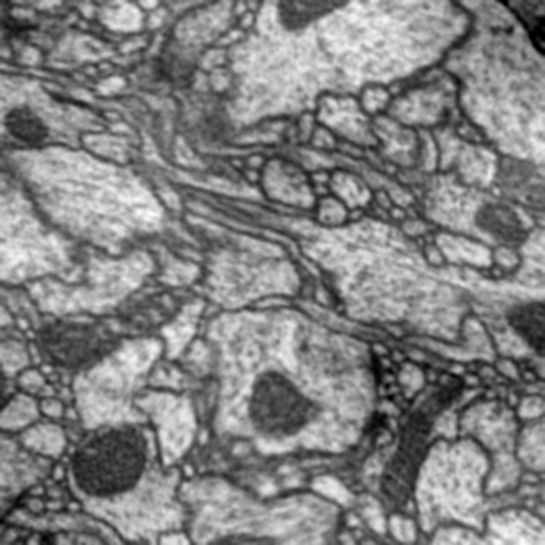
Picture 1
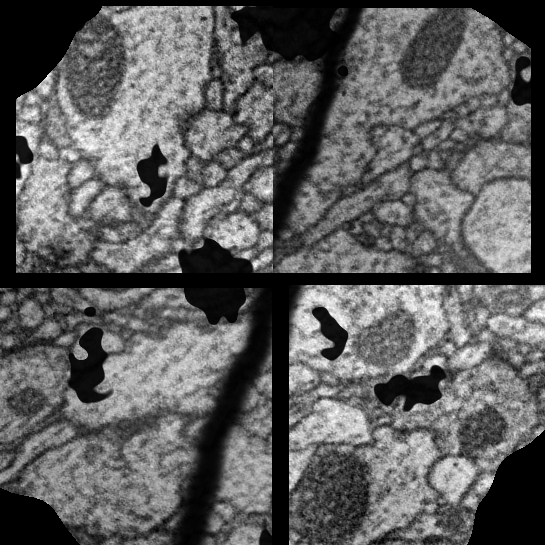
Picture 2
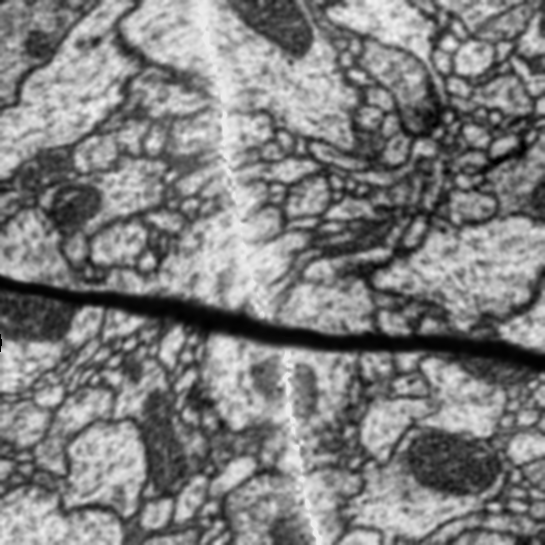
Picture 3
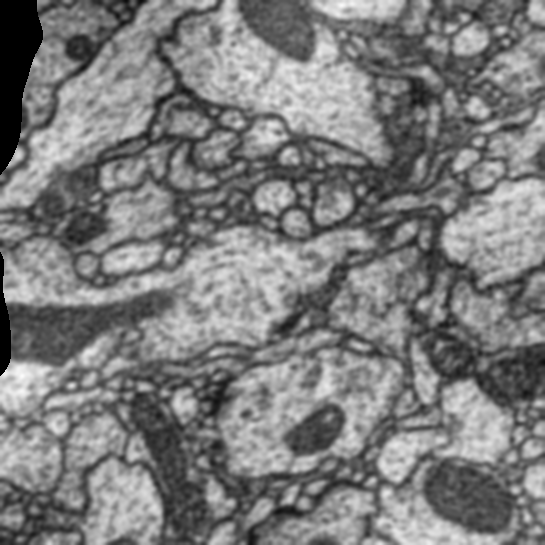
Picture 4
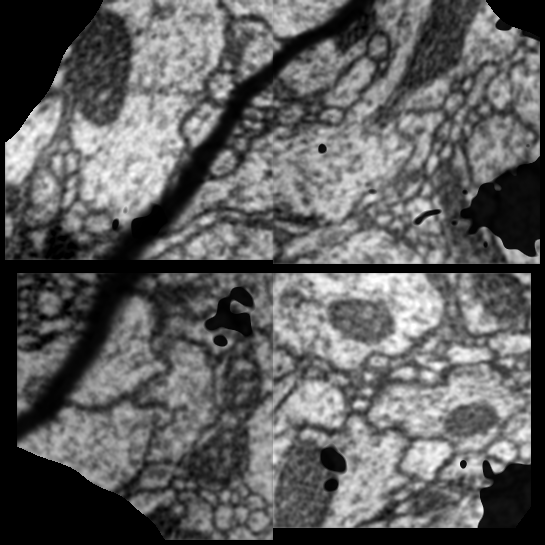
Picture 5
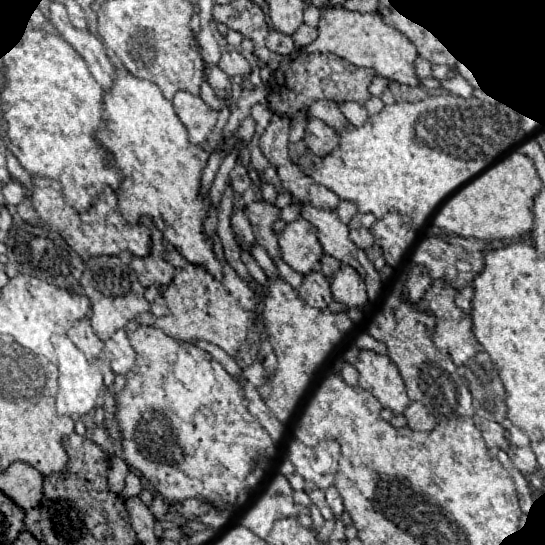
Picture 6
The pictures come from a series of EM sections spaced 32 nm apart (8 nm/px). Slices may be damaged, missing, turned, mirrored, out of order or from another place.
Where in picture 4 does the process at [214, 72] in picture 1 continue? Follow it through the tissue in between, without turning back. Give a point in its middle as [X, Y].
[386, 105]

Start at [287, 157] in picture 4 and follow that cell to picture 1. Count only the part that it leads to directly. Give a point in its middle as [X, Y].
[324, 139]

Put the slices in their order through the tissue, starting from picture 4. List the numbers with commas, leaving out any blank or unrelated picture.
4, 5, 1, 3, 6, 2

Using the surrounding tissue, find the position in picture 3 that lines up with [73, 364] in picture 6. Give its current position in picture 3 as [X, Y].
[402, 412]

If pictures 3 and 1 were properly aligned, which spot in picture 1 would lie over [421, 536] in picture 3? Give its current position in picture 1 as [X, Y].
[128, 538]

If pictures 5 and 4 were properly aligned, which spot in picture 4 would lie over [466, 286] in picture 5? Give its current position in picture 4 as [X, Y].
[200, 479]

